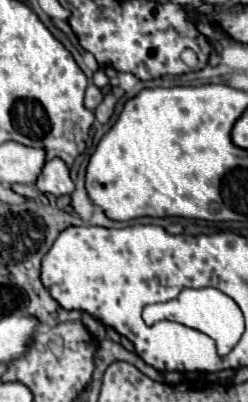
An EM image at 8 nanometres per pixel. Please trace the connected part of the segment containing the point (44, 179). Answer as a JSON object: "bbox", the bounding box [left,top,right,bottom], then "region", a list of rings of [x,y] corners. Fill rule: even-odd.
{"bbox":[36,161,74,195],"region":[[[48,161],[42,169],[42,173],[36,179],[36,189],[40,193],[50,193],[50,195],[66,195],[74,191],[74,183],[70,179],[70,171],[64,161]]]}

